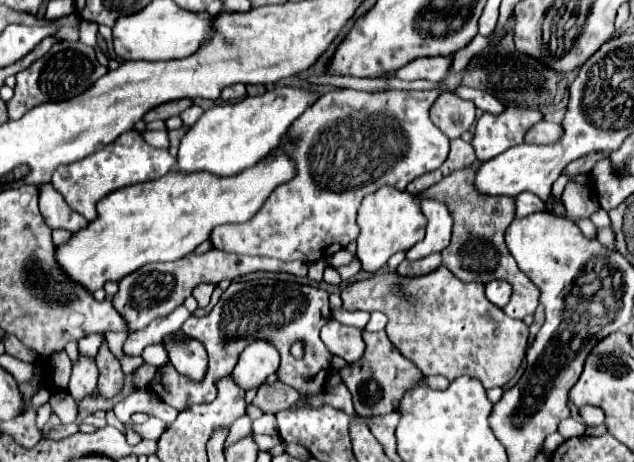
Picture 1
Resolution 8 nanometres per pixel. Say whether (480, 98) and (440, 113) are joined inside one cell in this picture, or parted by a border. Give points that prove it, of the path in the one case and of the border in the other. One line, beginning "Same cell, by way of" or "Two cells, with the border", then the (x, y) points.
Two cells, with the border (456, 92), (456, 94), (458, 96), (461, 96), (463, 99), (473, 101), (477, 108)

